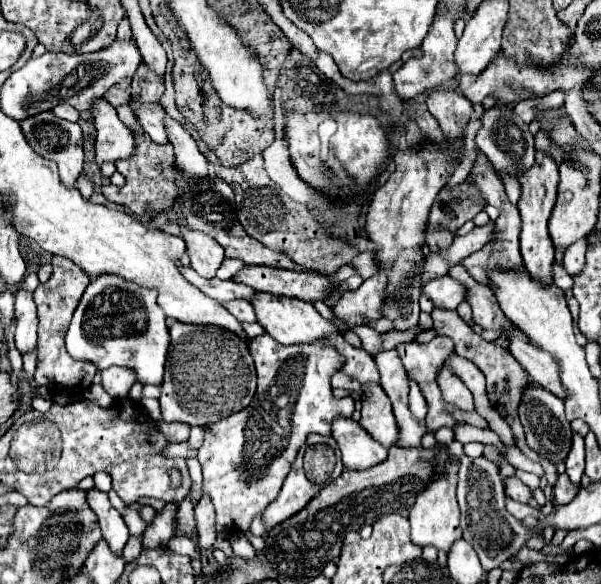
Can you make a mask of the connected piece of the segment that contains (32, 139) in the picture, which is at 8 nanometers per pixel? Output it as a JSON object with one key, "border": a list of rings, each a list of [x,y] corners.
{"border":[[[40,113],[34,117],[28,117],[24,121],[20,121],[24,137],[28,141],[28,145],[42,157],[56,161],[58,169],[60,169],[60,181],[66,187],[72,187],[76,183],[76,179],[82,173],[82,163],[84,163],[84,149],[82,149],[82,129],[78,123],[70,123],[64,121],[56,115],[50,113]]]}

